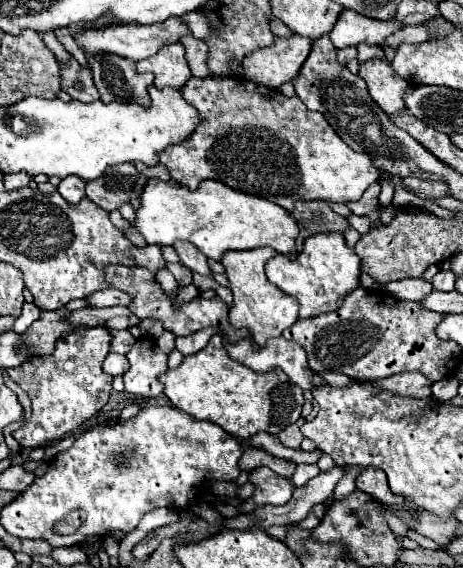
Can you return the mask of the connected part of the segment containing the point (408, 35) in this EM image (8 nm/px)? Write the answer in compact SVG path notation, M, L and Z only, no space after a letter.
M423 22L423 24L415 24L415 26L403 26L395 34L391 34L385 40L385 44L399 48L403 42L427 42L429 38L431 38L431 34L427 34L427 22Z

